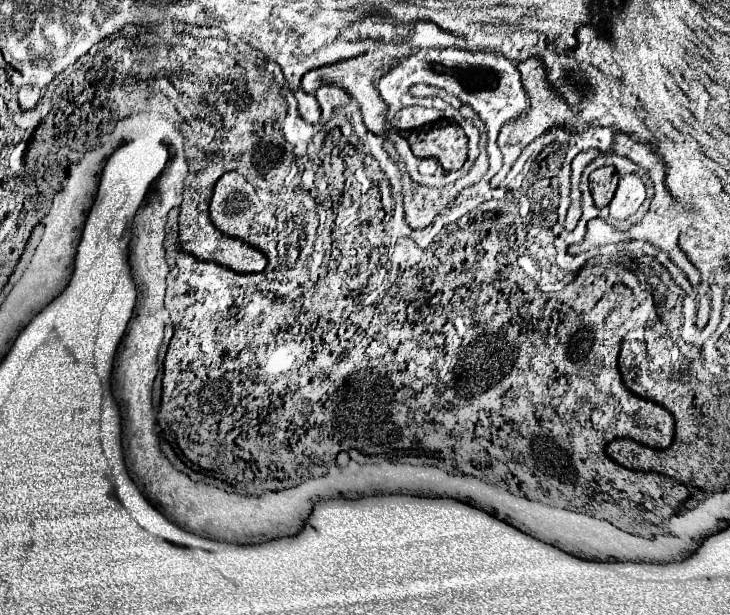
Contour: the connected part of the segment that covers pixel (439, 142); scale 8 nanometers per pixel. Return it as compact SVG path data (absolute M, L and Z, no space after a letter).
M440 119L414 129L406 139L416 157L434 157L446 171L460 169L468 159L468 137L462 127L450 119Z

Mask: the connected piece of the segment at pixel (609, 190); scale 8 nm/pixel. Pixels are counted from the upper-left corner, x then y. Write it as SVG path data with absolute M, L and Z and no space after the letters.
M604 165L590 173L590 191L596 207L606 207L612 201L616 185L618 185L618 171L612 165Z

